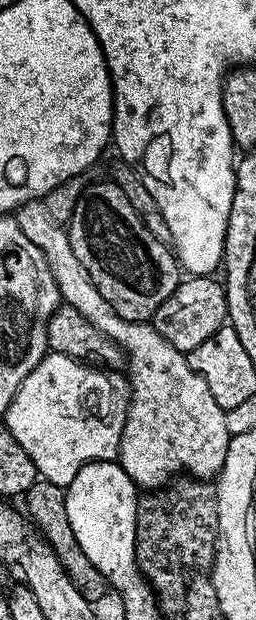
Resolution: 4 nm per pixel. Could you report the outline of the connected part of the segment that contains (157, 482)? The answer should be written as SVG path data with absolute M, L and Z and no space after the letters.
M35 201L25 203L16 212L16 218L20 225L20 233L44 253L48 265L52 269L52 277L58 286L61 302L67 307L76 309L80 317L88 317L100 333L104 333L112 342L122 348L128 360L128 386L130 389L130 408L126 414L126 424L122 434L122 445L119 451L122 467L128 473L134 486L139 489L157 489L166 486L172 479L186 476L192 479L213 480L222 471L224 457L228 457L228 445L230 444L230 430L226 424L226 411L212 397L212 389L190 367L190 360L181 351L177 351L171 343L164 341L160 333L154 328L153 322L129 323L104 301L100 295L100 289L92 285L92 277L88 277L88 269L80 265L75 250L72 249L69 230L63 224L57 223L48 213L45 202Z

